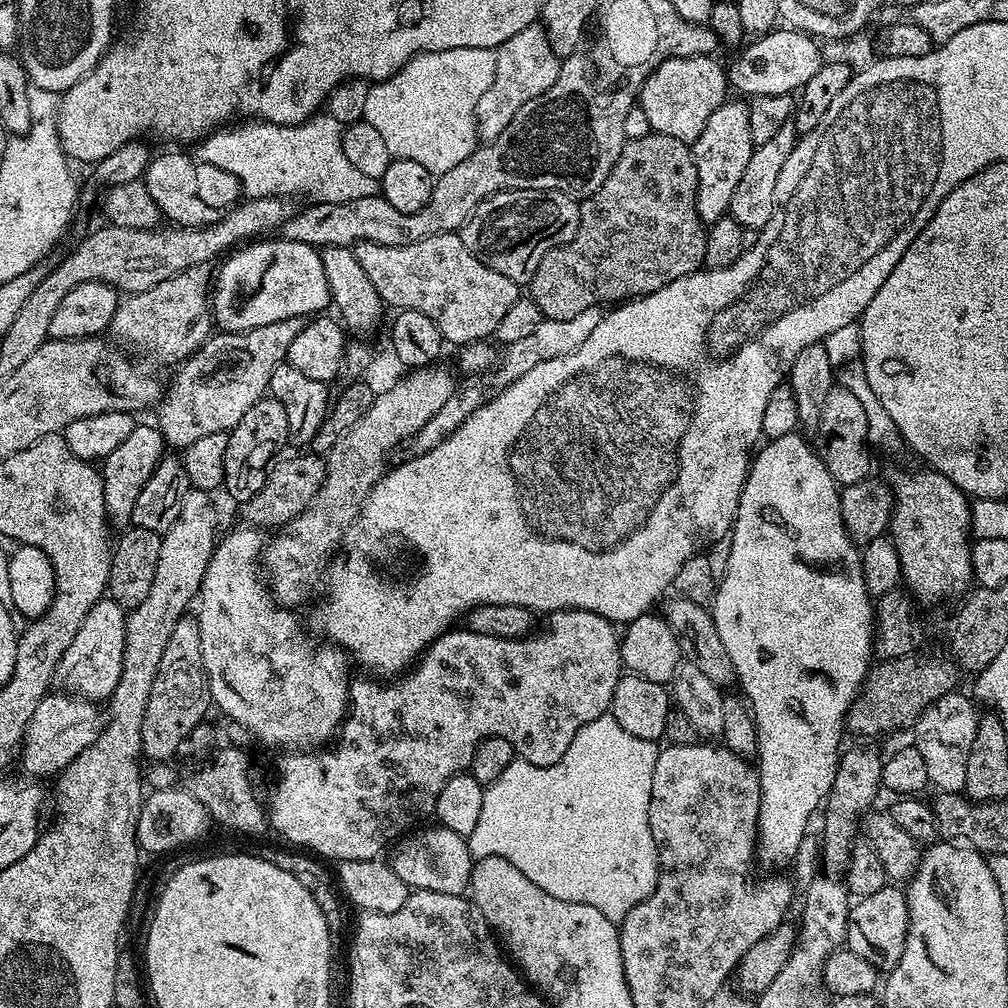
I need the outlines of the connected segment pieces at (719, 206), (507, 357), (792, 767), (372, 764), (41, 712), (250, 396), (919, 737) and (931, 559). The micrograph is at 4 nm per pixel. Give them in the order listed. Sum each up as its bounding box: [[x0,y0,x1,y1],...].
[[690,98,754,226],[438,307,602,437],[710,431,874,864],[270,608,622,861],[18,694,106,778],[155,316,305,450],[914,692,978,793],[890,466,974,605]]

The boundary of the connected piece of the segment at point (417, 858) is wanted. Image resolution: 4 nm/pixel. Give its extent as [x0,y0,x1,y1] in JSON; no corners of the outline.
[390,826,474,896]

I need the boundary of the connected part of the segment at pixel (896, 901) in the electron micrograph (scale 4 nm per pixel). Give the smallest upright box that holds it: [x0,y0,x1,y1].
[847,886,910,974]

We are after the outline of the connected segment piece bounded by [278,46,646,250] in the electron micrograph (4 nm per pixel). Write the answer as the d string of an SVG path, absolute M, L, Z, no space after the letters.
M594 46L584 51L577 50L563 57L558 78L554 78L554 86L550 86L546 94L538 94L538 98L526 102L526 106L522 106L522 110L518 110L518 114L510 118L510 126L506 126L506 130L502 130L498 138L481 143L475 152L458 162L454 170L439 173L432 186L430 202L426 202L422 210L414 214L402 214L402 210L394 210L394 206L390 206L390 202L386 202L380 194L341 204L312 202L307 205L309 208L304 208L301 212L300 209L295 211L278 229L279 235L283 239L297 240L320 250L355 246L364 240L378 242L382 246L410 246L414 242L422 242L422 238L456 232L463 228L464 223L472 218L472 211L483 200L499 192L550 190L573 198L594 194L594 190L598 190L598 186L606 182L610 170L614 170L618 154L622 154L626 143L626 114L630 114L632 109L628 100L637 103L646 72L643 67L636 66L624 66L616 68L616 72L604 72L604 56L600 56Z

